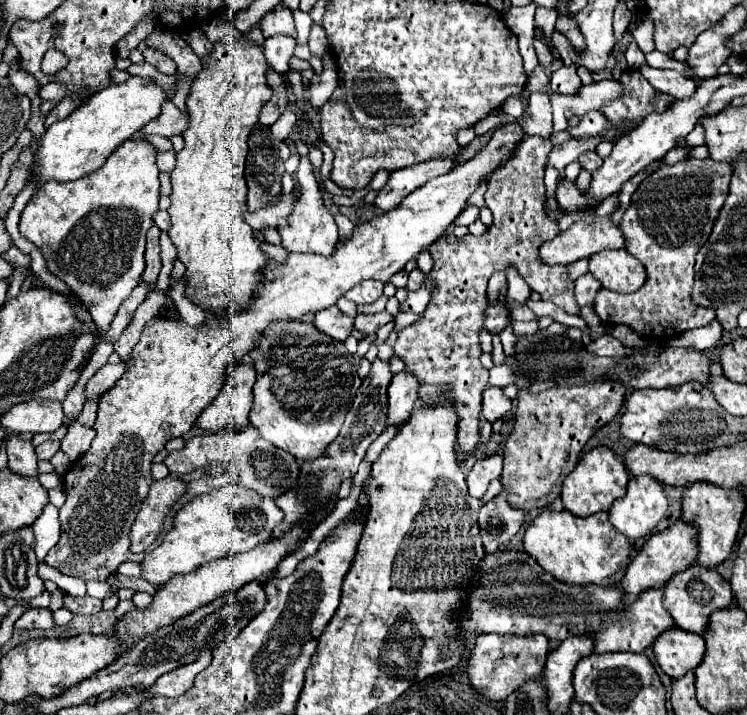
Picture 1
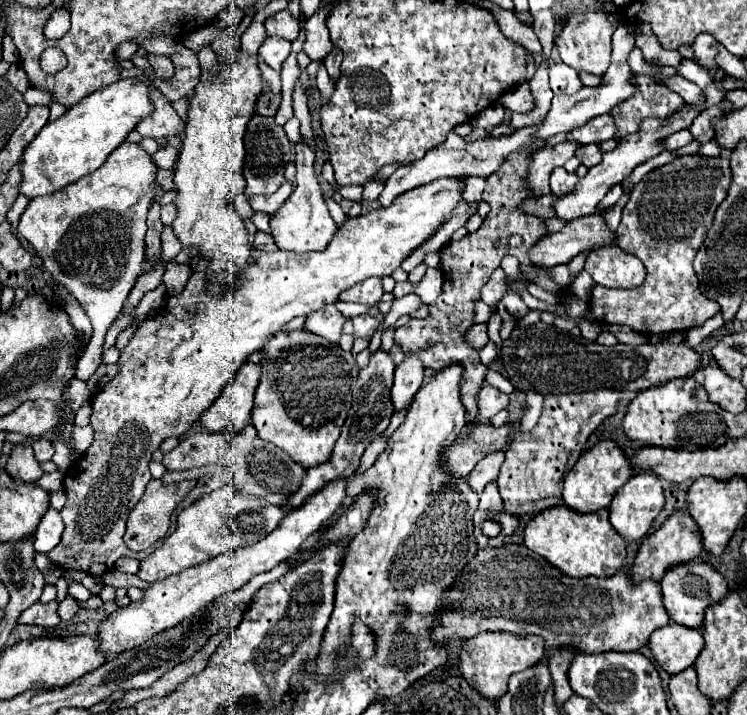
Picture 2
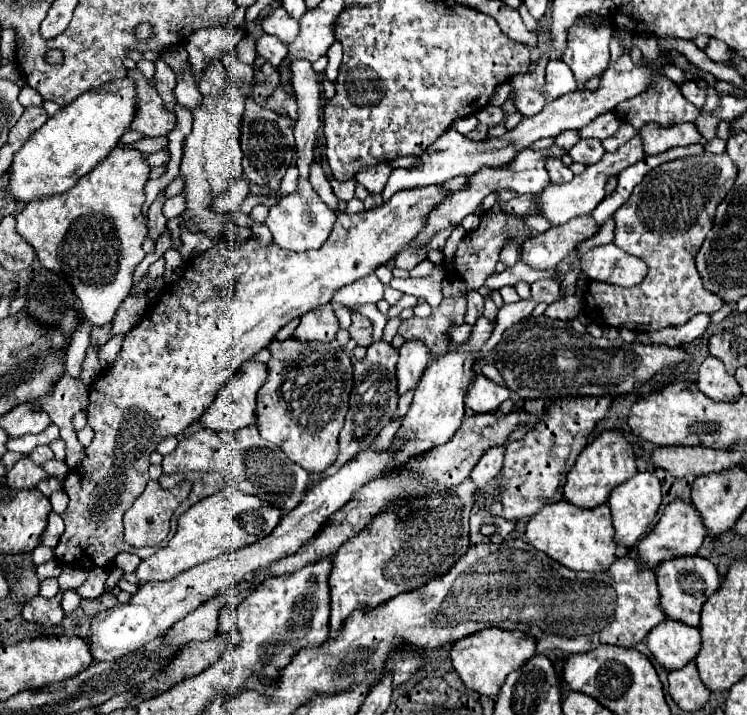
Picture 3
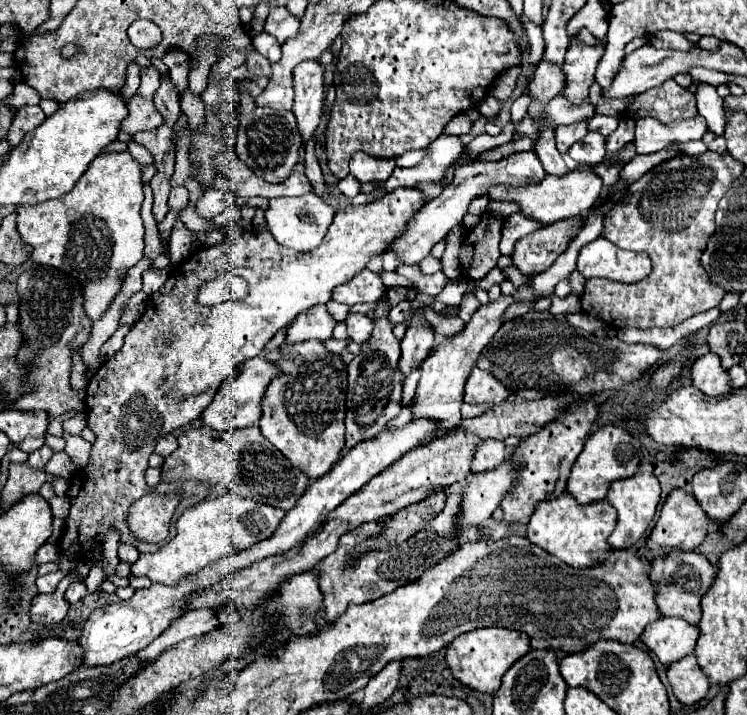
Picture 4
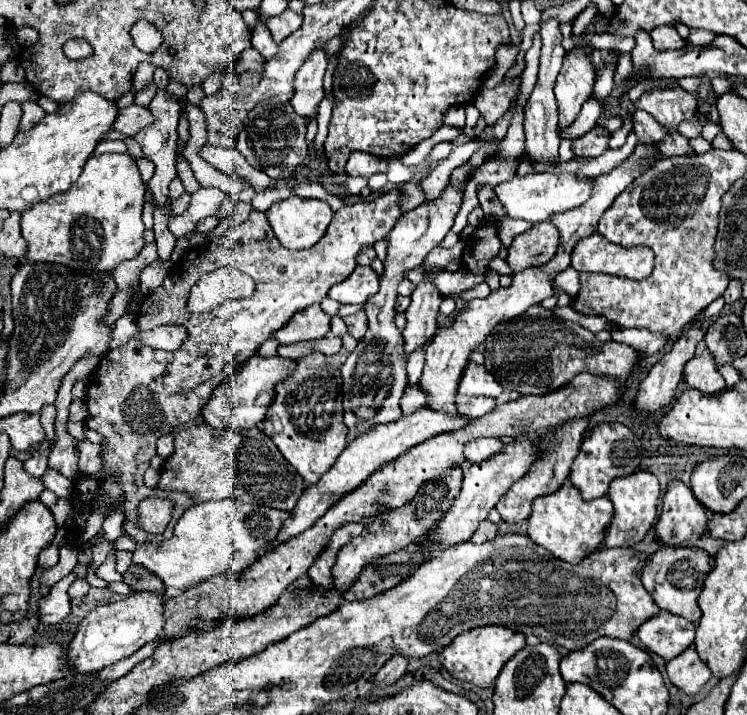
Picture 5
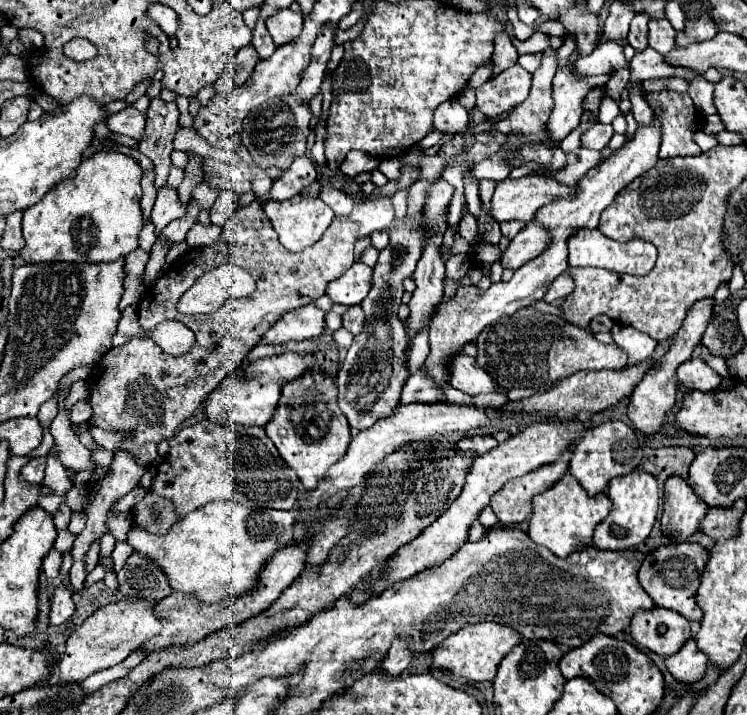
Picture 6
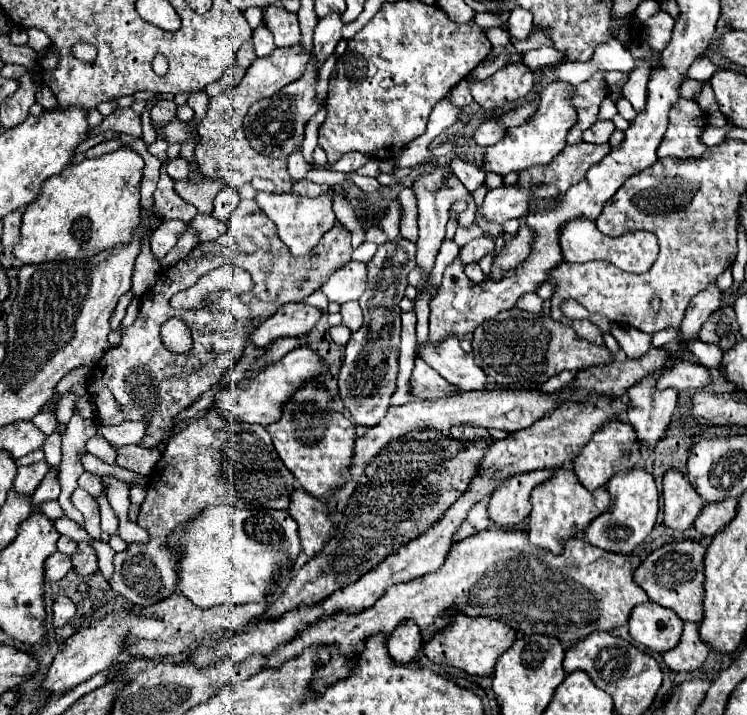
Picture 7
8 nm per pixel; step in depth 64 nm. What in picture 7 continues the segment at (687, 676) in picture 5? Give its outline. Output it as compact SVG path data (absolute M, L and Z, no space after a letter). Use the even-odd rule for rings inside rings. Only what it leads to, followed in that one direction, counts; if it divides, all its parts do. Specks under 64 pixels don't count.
M684 622L684 630L680 636L680 642L662 654L664 662L668 668L678 670L678 672L690 672L702 666L702 662L708 656L710 646L700 638L698 624L694 622Z

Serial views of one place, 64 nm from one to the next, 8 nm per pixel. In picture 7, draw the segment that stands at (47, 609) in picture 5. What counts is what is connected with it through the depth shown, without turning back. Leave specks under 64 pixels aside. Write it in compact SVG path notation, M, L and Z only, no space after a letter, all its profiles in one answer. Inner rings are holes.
M60 596L60 598L54 602L52 612L54 612L54 626L64 626L64 624L68 624L68 622L74 618L74 614L76 614L76 604L74 604L70 598Z

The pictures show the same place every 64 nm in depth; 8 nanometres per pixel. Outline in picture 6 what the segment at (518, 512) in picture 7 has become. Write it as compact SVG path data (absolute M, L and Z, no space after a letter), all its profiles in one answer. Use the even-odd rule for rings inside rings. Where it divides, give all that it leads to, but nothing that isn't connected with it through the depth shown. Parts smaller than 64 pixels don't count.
M566 452L554 464L514 478L512 482L508 482L508 486L504 486L504 490L500 490L500 494L494 494L490 506L498 522L502 526L514 526L524 522L532 512L532 498L562 478L570 462L570 454L572 452Z

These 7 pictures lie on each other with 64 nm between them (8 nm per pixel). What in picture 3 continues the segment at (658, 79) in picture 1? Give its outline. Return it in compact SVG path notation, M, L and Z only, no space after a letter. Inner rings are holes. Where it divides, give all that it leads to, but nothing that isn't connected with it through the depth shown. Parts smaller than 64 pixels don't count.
M690 80L690 82L680 84L680 90L682 90L682 94L684 94L696 108L702 108L702 104L704 104L704 96L706 96L706 88L704 88L702 84Z

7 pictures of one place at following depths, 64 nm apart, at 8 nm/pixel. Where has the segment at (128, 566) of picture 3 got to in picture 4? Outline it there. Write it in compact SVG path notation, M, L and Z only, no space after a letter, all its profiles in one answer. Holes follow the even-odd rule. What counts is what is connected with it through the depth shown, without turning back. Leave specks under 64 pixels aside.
M120 544L120 548L118 548L120 560L126 560L126 562L130 562L130 564L136 562L138 554L140 554L140 552L138 552L134 546L128 546L128 544Z

